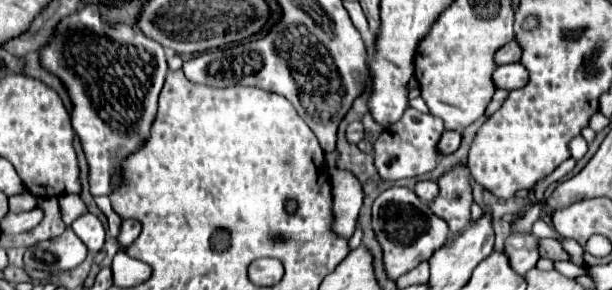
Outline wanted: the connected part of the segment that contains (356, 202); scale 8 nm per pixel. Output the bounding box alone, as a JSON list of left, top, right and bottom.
[331,170,364,239]

